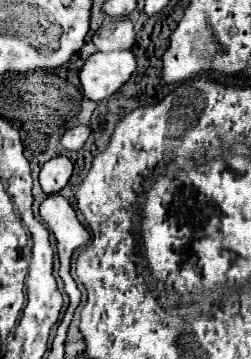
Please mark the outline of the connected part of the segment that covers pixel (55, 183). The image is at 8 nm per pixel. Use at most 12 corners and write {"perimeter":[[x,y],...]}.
{"perimeter":[[53,157],[39,173],[47,195],[67,185],[73,163],[67,157]]}

